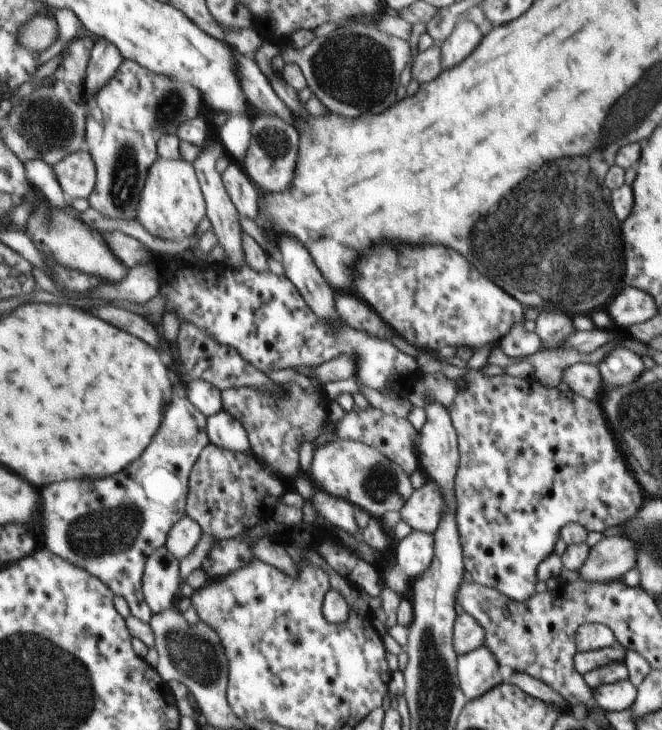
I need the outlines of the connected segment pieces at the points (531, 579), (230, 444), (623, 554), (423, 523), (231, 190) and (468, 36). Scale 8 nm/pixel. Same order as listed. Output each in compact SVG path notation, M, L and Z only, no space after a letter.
M468 371L462 378L464 387L457 392L452 406L446 407L446 412L450 415L453 427L457 432L457 443L459 448L459 467L456 473L456 508L458 530L461 532L462 550L465 554L466 575L478 584L495 588L504 596L516 602L526 602L532 594L536 593L536 568L550 554L554 553L554 546L561 537L561 529L570 523L578 523L584 526L588 532L604 532L614 526L620 526L630 521L636 516L640 506L644 504L640 483L637 482L633 471L625 460L625 456L620 456L621 450L617 446L613 432L606 428L604 416L600 405L592 400L578 396L572 392L568 398L562 394L558 388L548 388L545 384L538 382L535 377L512 377L511 375L487 376L482 371Z
M226 411L208 417L208 430L212 443L216 446L240 454L251 454L248 432L239 419Z
M605 536L592 548L585 564L578 570L584 582L614 582L637 566L636 544L630 539Z
M428 480L410 497L401 512L404 520L414 531L434 534L440 528L446 503L436 481Z
M231 161L221 176L226 192L238 213L243 217L257 219L258 192L253 180L245 173L243 167Z
M460 17L450 36L440 43L442 69L460 64L480 44L483 36L473 21Z

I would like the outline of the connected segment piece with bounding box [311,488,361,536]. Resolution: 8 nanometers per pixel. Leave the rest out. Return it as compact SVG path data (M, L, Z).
M317 488L311 501L316 512L320 516L325 514L330 524L352 535L360 536L361 530L354 522L354 507L351 503L342 498L336 498L332 494L326 494L326 491Z

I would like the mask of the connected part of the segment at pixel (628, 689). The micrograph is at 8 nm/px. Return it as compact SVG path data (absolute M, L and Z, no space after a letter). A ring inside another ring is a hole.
M630 679L618 681L612 684L602 684L592 690L594 702L598 707L608 712L622 712L631 708L637 697L637 687Z

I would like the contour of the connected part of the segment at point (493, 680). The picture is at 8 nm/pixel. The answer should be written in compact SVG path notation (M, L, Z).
M488 647L458 655L458 682L468 701L481 697L506 679L506 672Z

